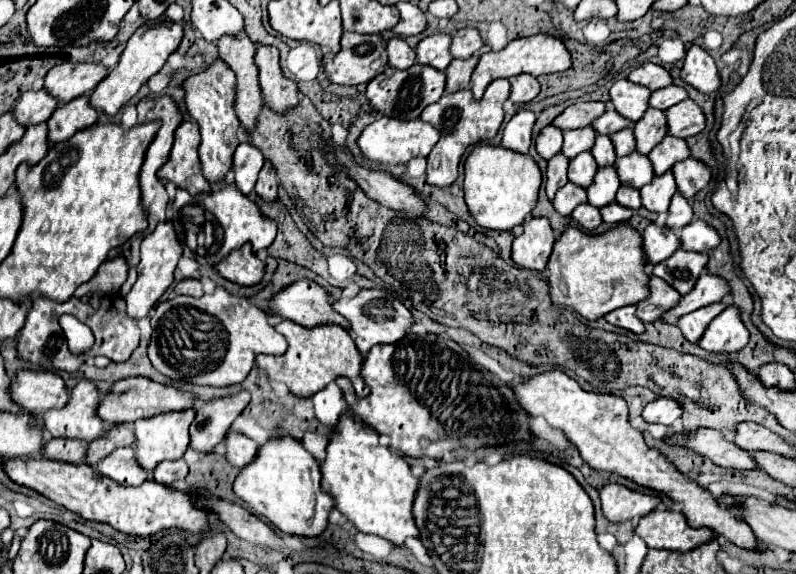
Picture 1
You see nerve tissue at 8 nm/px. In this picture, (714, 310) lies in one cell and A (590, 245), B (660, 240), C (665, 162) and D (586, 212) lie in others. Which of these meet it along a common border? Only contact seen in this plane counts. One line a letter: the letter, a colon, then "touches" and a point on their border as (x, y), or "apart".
A: apart
B: apart
C: apart
D: apart

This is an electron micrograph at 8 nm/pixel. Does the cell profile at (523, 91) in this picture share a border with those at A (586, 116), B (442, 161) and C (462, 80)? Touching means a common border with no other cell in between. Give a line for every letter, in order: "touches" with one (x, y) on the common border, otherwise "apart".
A: apart
B: touches (509, 88)
C: apart

